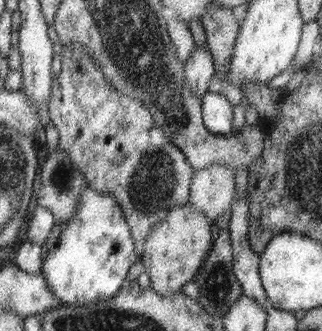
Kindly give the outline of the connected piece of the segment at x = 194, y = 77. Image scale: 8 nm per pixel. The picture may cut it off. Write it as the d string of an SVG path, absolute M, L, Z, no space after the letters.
M208 44L195 45L185 66L190 86L197 96L203 98L210 88L210 80L216 76L215 58Z

